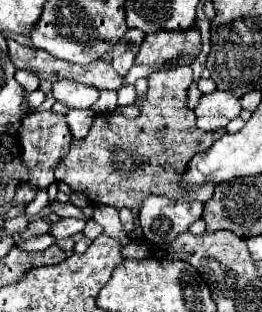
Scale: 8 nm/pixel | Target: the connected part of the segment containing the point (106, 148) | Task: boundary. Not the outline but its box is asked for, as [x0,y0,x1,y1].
[55,67,225,215]

